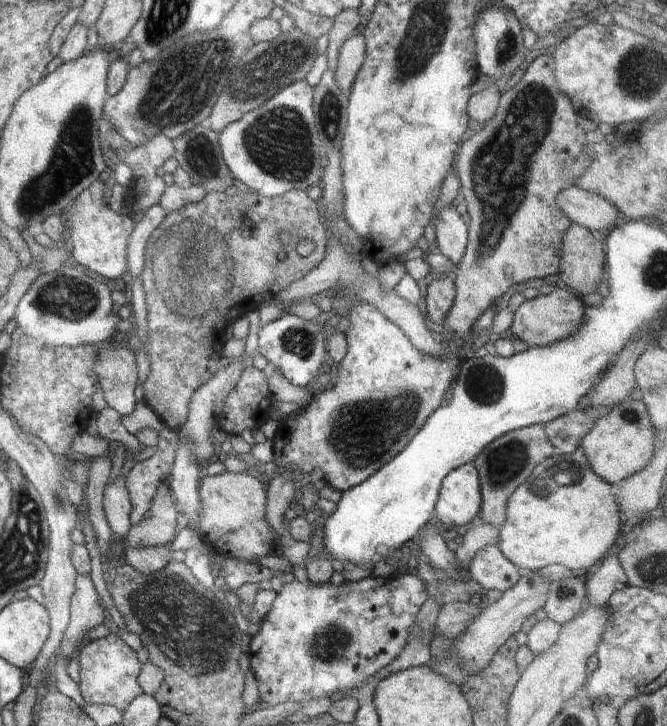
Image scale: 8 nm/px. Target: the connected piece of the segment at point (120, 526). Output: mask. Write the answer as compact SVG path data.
M115 477L109 481L103 494L105 517L111 531L118 534L120 540L132 525L129 513L132 505L125 482L126 477Z

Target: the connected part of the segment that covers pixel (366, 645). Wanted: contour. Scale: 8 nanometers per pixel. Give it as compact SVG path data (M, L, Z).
M404 575L386 577L367 577L360 581L345 581L340 586L332 583L316 585L309 582L308 586L294 579L291 583L284 583L277 593L276 599L273 600L272 608L269 614L261 619L261 628L251 638L250 651L248 652L250 659L250 669L254 672L254 676L259 684L260 698L266 702L268 706L276 706L279 702L304 702L304 701L321 701L334 695L338 691L348 691L350 689L359 689L368 679L371 679L375 673L378 673L383 667L387 667L397 659L397 656L406 648L409 640L409 631L415 620L419 610L424 607L427 598L425 582L420 579L419 575Z

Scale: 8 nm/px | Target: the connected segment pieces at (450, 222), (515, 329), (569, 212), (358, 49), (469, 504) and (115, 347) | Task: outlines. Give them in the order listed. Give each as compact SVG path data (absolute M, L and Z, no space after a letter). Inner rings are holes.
M451 204L440 209L433 226L436 228L439 251L458 266L464 256L469 233L461 215Z
M556 288L546 296L538 295L533 299L526 299L514 313L513 322L509 328L516 339L526 342L528 349L549 347L577 332L583 323L584 315L584 306L582 306L580 296L576 298L576 295L568 290Z
M576 184L558 193L557 205L570 221L591 231L606 233L621 218L617 208L605 198Z
M362 33L347 38L340 47L337 67L335 68L336 84L342 89L351 88L366 52L365 38Z
M466 463L451 470L442 481L438 500L435 504L434 518L442 526L464 526L470 521L477 522L482 504L479 472L474 463Z
M110 344L102 349L101 354L95 362L94 370L98 375L98 386L104 391L104 398L110 408L118 414L128 416L135 409L137 401L134 397L137 381L137 367L133 350L127 350L124 344Z

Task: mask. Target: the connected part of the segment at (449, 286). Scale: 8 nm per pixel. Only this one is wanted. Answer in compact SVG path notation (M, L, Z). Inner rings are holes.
M449 277L434 278L426 290L426 312L434 324L444 326L455 299L455 282Z

